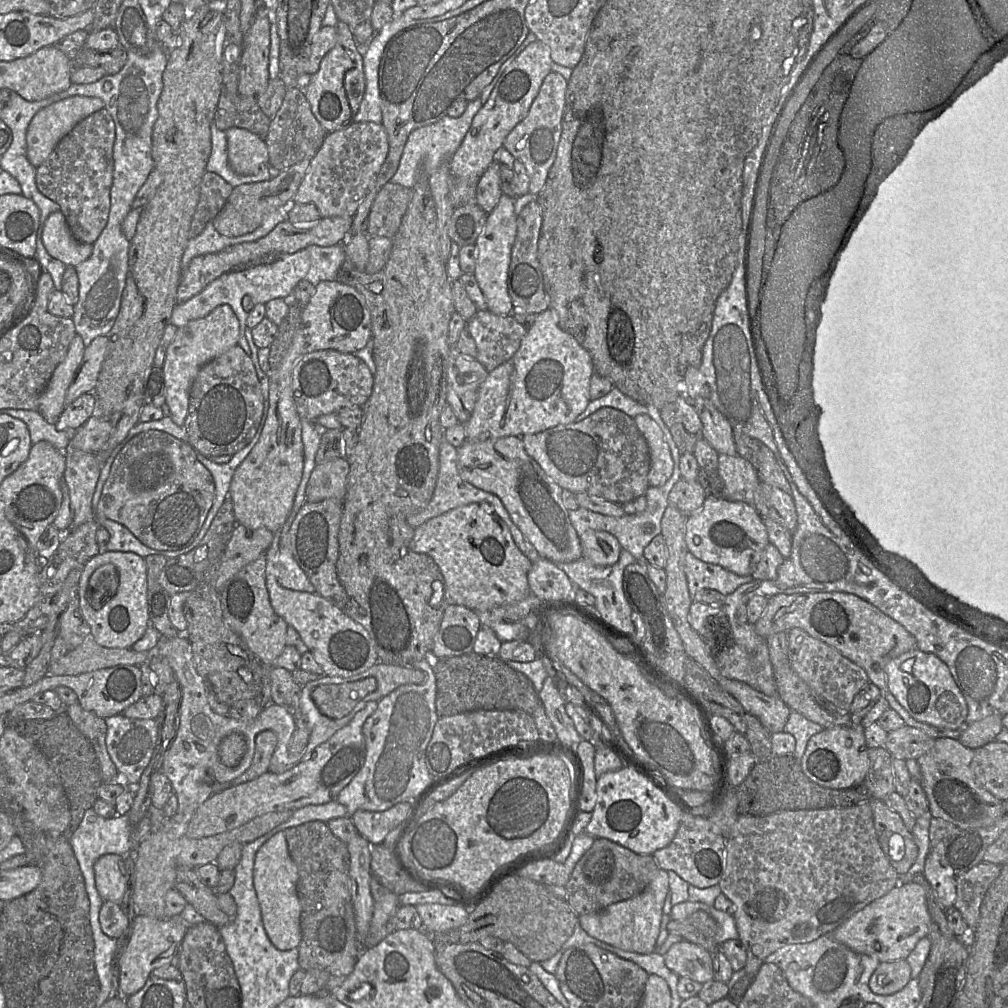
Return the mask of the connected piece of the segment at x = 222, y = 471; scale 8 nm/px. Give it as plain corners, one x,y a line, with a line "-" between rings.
263,422
260,423
258,431
254,436
254,438
251,440
251,442
242,450
234,454
232,456
232,459
228,463
225,464
215,463
209,458
205,457
203,454
197,453
198,460
210,471
210,473
213,476
214,483
215,483
215,496
214,496
213,505
209,510
207,518
199,534
190,545
186,546
186,548
191,546
195,541
199,540
200,538
205,537
218,510
220,509
220,507
222,506
226,498
230,496
230,485
235,470
243,462
243,460
249,455
249,453
252,451
255,445
258,443
264,425
265,423

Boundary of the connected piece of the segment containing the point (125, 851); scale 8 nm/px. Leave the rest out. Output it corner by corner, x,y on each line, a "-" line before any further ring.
93,808
88,809
84,817
75,830
68,838
73,852
78,860
83,877
92,880
93,886
96,888
94,863
105,854
117,854
126,859
134,848
137,848
141,841
151,832
151,821
149,816
144,817
139,825
132,829
128,815
116,815
112,818
105,819
99,816

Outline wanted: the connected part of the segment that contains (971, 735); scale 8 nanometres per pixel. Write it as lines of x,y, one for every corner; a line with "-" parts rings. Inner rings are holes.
992,713
981,720
966,724
960,730
959,741
972,750
994,741
1003,728
1002,716
999,713

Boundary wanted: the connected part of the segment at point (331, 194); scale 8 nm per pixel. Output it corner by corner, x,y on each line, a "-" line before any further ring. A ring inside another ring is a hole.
353,122
346,128
327,133
322,146
311,159
293,203
314,204
321,218
353,217
371,190
388,151
388,136
382,124

